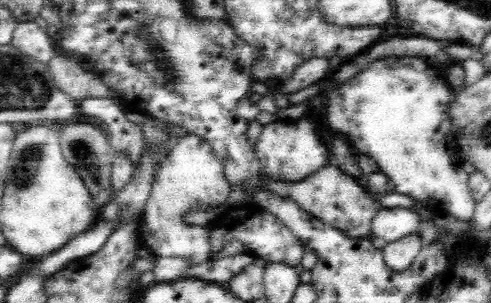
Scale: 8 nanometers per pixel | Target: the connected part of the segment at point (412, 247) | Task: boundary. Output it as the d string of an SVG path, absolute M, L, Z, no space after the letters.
M405 235L404 238L389 242L383 248L383 259L392 270L406 270L423 249L421 236Z

